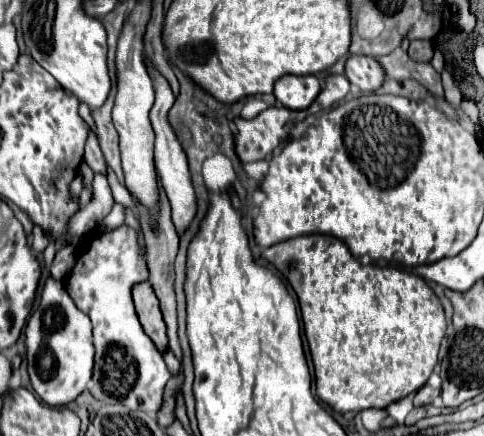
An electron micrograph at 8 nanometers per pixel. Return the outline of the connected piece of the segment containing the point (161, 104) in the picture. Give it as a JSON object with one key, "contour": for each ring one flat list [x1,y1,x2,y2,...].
{"contour":[[145,58,145,66,147,66,147,72,149,72,149,76,153,80,153,88,155,88,155,104,149,112,149,120,151,120,151,126,153,126,153,132,155,132,155,166,157,166,157,172,161,176,167,198,171,202,171,216,173,216,175,228,181,234,183,230,187,230,189,222,193,220,197,206,195,206,195,190,191,186,191,174,189,174,189,168,187,168,187,156,181,148,179,136,175,134,175,130,171,128,171,124,167,120,167,112,171,110,171,106,175,102,175,94,173,94,169,82,161,76,161,72,155,72,155,68,151,66,151,62,147,58]]}

